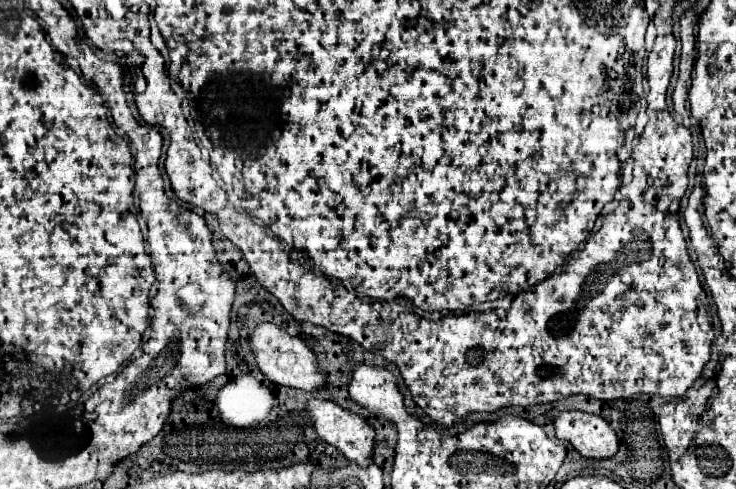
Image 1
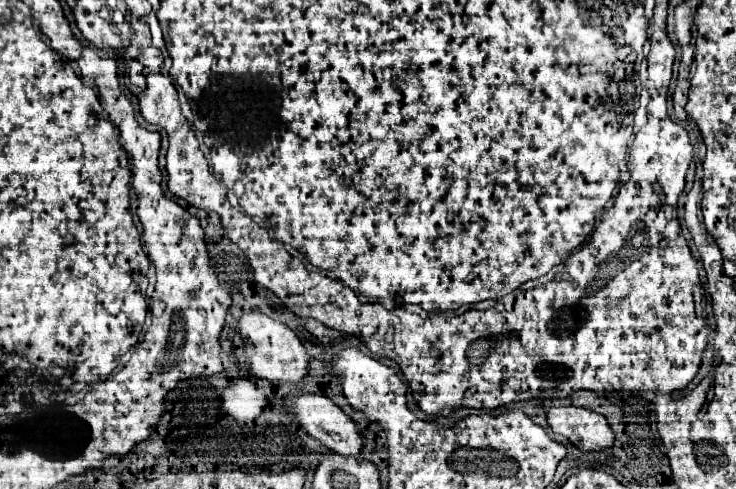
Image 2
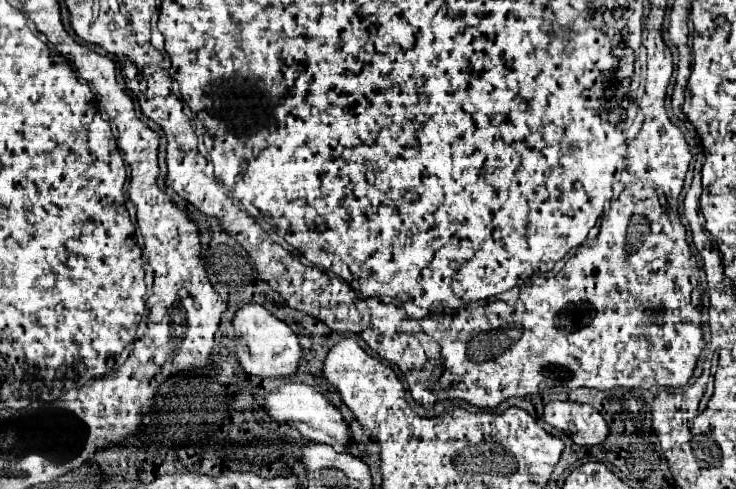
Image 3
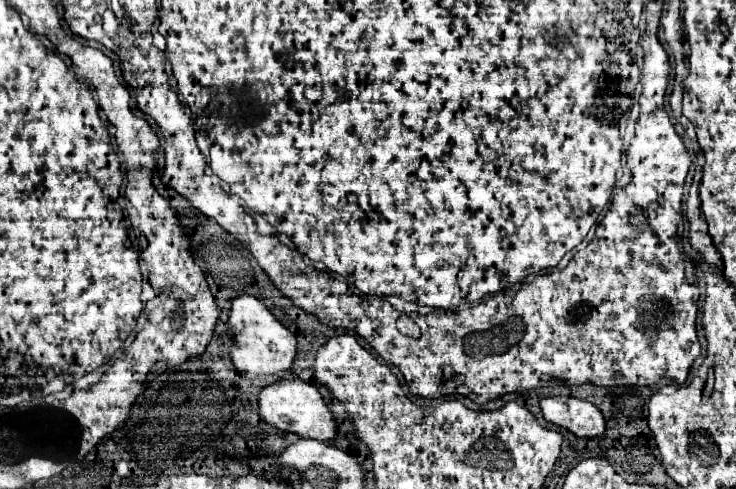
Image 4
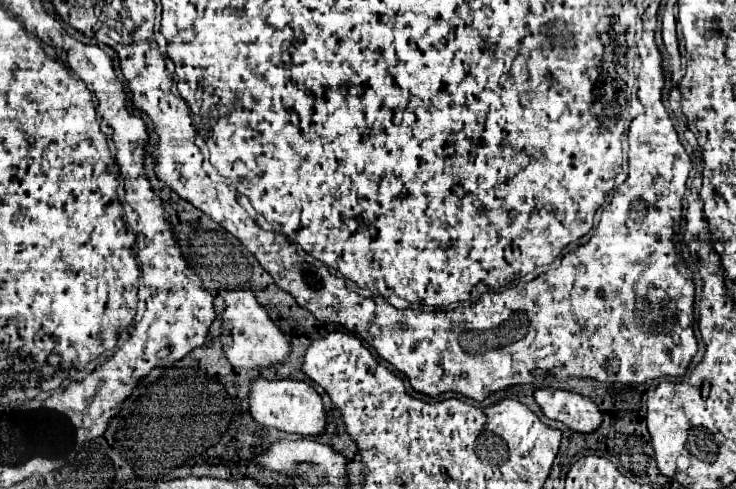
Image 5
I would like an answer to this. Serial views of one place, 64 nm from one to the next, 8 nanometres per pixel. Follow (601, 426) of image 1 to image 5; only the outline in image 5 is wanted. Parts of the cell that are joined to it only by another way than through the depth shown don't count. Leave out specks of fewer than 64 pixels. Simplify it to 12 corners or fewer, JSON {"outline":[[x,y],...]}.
{"outline":[[540,386],[534,400],[546,418],[594,432],[598,406],[578,392]]}

